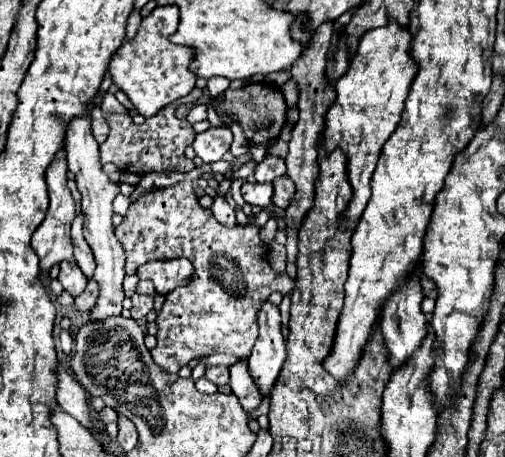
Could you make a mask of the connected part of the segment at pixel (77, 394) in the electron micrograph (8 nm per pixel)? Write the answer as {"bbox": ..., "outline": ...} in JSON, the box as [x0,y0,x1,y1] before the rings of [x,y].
{"bbox":[58,365,92,427],"outline":[[[60,365],[58,367],[58,375],[60,375],[60,383],[58,383],[58,405],[70,413],[76,421],[80,421],[84,427],[92,427],[90,423],[90,409],[88,409],[88,395],[86,391],[80,387],[80,383],[68,375],[66,367]]]}

